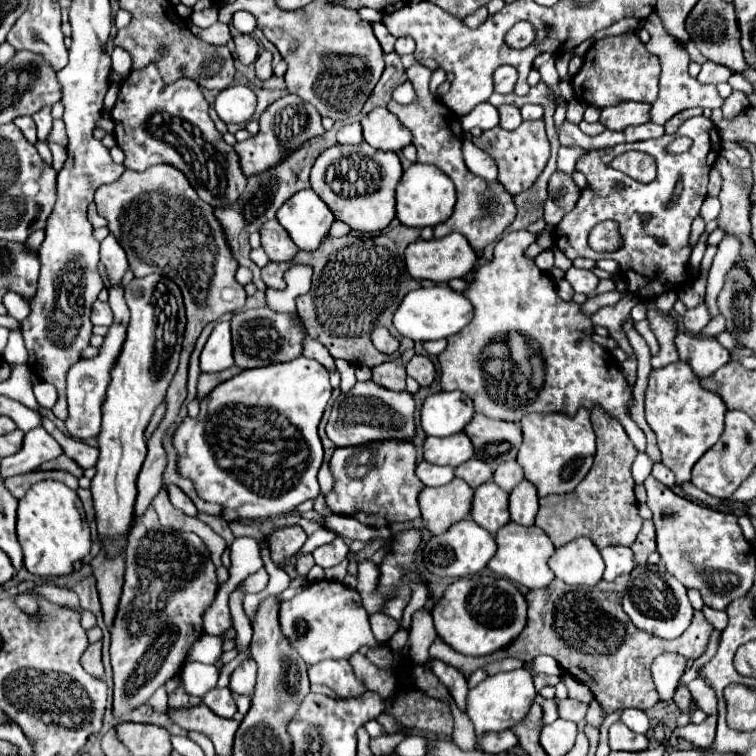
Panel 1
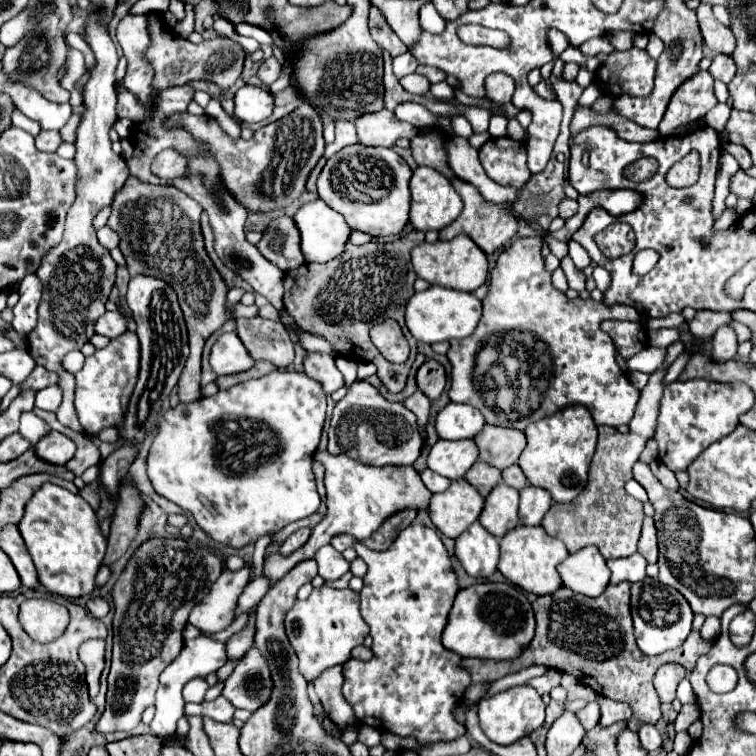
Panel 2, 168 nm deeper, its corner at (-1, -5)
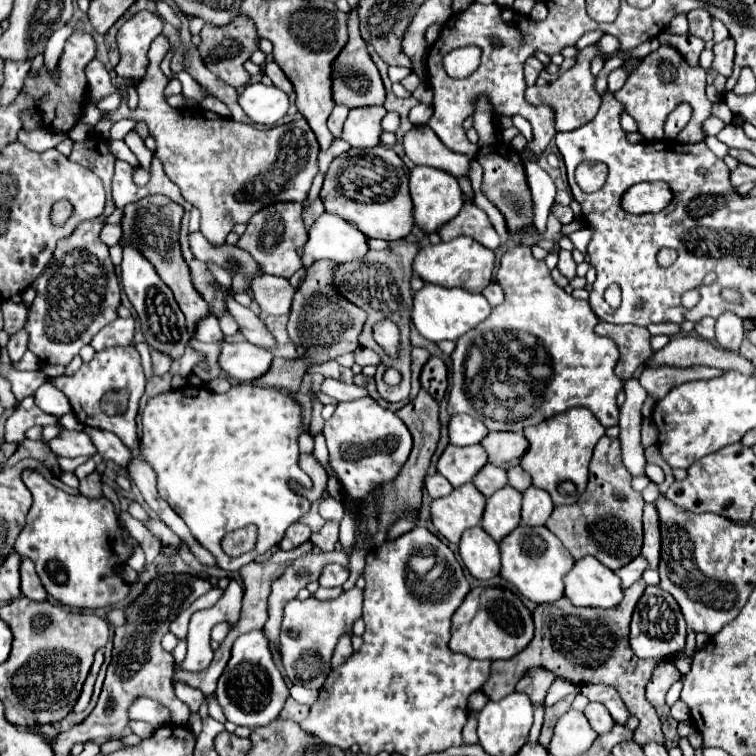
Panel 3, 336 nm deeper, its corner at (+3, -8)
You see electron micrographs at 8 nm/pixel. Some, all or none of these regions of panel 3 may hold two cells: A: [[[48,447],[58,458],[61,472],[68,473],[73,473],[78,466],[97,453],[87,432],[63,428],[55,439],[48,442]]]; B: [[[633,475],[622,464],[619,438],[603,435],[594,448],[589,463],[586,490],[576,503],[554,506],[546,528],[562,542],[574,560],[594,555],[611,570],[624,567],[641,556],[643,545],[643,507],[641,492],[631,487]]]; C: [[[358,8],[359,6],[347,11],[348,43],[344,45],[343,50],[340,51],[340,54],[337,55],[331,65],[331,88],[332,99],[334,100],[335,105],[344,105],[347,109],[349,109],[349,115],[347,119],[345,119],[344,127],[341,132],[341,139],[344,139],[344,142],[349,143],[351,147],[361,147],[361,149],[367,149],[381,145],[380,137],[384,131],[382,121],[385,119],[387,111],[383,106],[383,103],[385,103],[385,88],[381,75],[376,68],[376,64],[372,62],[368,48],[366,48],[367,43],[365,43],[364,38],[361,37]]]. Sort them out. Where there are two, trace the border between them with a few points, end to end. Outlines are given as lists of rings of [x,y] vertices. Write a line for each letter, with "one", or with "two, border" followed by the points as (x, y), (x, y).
A: two, border (90, 456), (79, 455), (60, 457), (58, 459)
B: one
C: two, border (382, 106), (358, 106), (349, 109)

